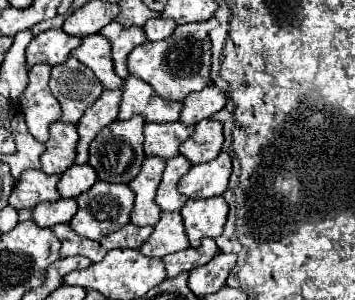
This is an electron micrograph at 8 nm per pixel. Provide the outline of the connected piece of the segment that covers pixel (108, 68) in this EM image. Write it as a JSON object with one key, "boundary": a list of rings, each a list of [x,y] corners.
{"boundary":[[[87,35],[83,43],[73,49],[71,57],[85,63],[95,77],[101,81],[105,89],[121,89],[123,79],[113,71],[113,57],[111,57],[111,43],[103,35]]]}

